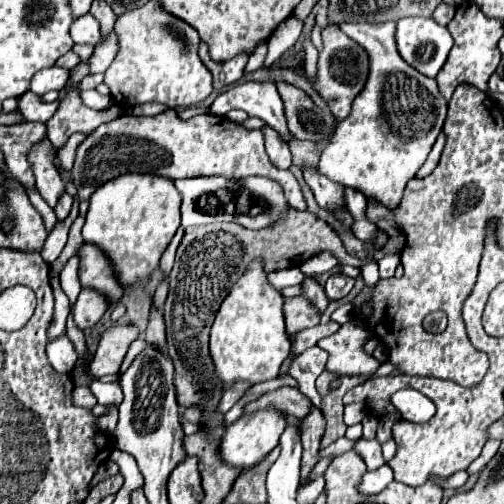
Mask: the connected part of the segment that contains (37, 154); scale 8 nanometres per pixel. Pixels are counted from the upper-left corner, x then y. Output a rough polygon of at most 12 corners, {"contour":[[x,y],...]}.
{"contour":[[45,137],[27,159],[37,191],[51,207],[65,191],[55,149]]}

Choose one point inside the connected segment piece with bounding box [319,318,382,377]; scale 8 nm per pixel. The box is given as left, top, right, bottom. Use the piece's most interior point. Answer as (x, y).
(346, 356)

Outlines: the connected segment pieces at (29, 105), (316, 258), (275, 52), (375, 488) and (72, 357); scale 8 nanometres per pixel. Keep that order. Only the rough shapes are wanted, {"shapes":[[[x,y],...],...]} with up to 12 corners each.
{"shapes":[[[64,87],[57,101],[45,103],[33,91],[18,98],[18,109],[28,121],[43,121],[55,115]],[[327,251],[307,259],[301,269],[319,275],[337,265],[337,259]],[[285,19],[269,39],[263,65],[277,61],[301,35],[303,23]],[[389,465],[365,473],[359,489],[379,493],[393,481]],[[61,337],[47,345],[47,359],[57,373],[71,373],[77,355]]]}

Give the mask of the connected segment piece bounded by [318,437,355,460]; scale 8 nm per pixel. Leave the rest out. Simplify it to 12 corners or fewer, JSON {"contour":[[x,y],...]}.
{"contour":[[339,438],[320,450],[319,460],[337,457],[353,448],[354,440]]}

